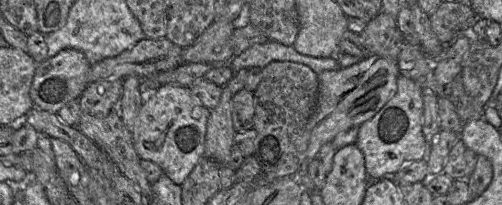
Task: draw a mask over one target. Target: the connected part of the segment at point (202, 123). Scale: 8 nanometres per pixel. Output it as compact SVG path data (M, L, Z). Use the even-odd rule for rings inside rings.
M179 83L160 86L147 97L138 113L132 134L136 153L141 159L152 161L158 165L175 184L181 185L204 156L210 112L210 109L198 102L189 87L182 86Z

